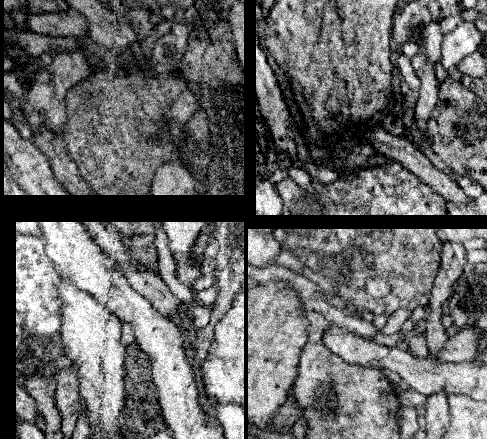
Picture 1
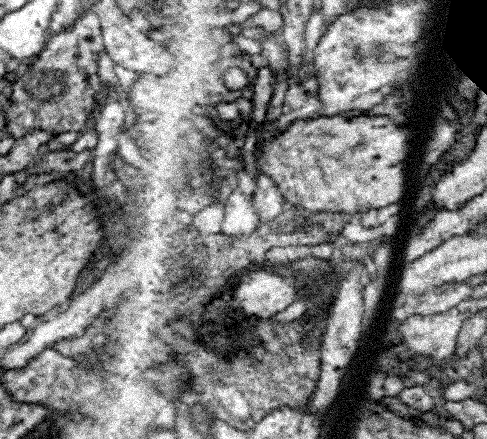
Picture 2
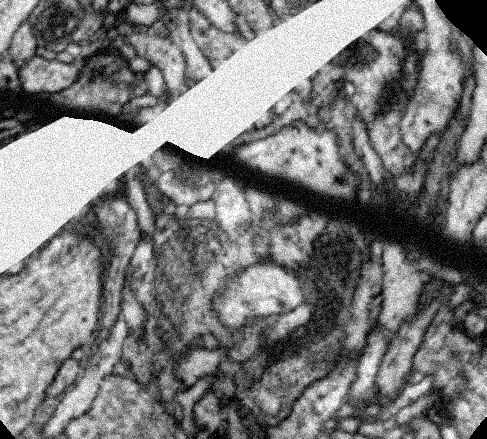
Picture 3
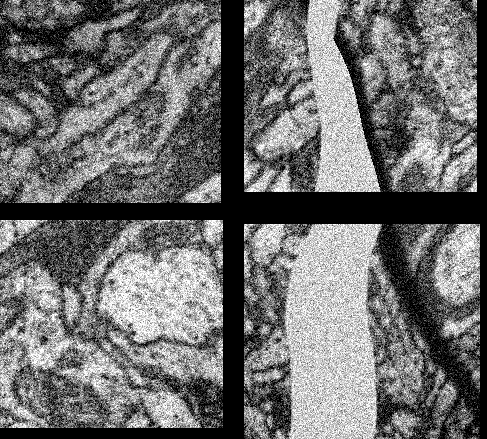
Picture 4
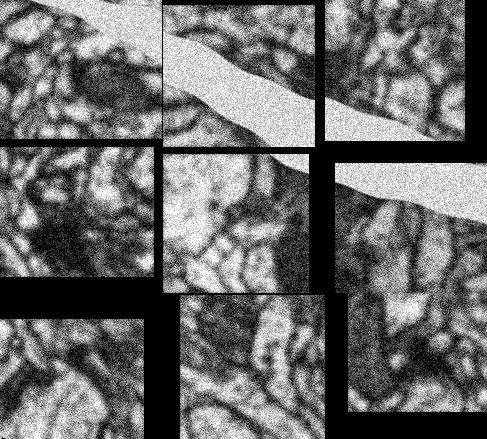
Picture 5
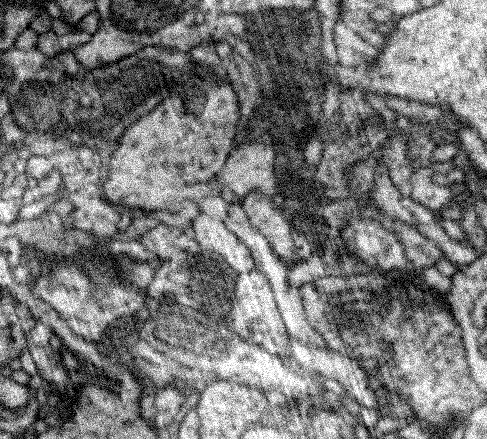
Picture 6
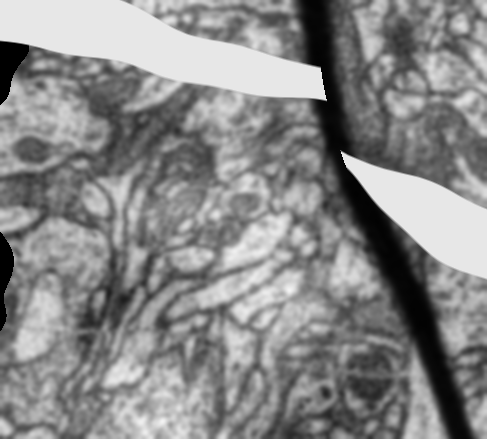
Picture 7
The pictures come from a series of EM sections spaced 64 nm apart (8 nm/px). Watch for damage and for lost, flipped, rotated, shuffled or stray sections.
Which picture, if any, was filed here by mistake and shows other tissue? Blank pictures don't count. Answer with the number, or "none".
none

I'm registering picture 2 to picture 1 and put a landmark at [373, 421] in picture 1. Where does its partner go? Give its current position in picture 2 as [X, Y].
[379, 27]

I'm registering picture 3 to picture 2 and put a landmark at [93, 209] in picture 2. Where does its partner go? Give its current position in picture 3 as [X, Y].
[99, 229]

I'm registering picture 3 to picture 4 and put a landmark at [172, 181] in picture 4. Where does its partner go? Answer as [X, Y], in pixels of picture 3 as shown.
[344, 241]

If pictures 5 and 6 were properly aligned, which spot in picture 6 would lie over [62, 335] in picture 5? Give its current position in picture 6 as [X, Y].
[93, 315]

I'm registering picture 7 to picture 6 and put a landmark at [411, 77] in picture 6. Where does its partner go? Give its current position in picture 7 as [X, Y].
[432, 428]

